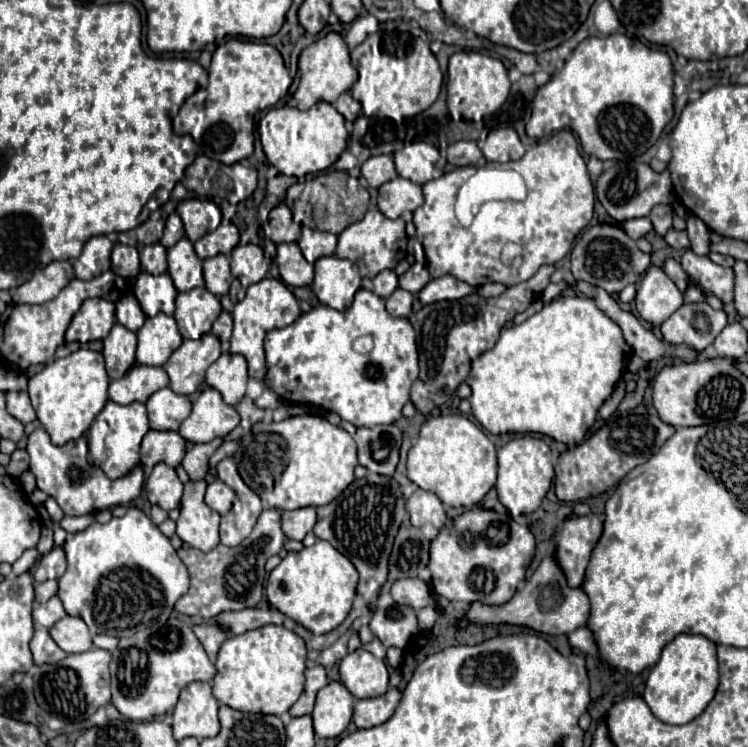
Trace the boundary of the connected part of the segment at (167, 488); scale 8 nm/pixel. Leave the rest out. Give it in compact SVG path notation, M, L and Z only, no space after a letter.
M157 464L145 482L145 490L151 504L157 504L165 512L169 512L179 506L183 484L171 466Z

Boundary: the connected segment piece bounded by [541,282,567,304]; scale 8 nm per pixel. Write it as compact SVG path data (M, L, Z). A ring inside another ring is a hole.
M561 282L561 284L549 284L547 288L545 288L545 292L541 294L541 300L543 300L543 304L547 304L547 302L551 302L553 298L557 298L563 290L567 288L567 284L565 282Z

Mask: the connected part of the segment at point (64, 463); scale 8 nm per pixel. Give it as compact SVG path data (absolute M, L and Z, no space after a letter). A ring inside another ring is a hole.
M37 428L31 432L27 442L27 452L31 456L29 470L37 478L37 488L45 494L53 496L61 510L67 516L81 516L81 514L95 514L99 510L129 504L135 500L143 488L143 470L141 466L133 468L127 476L109 480L99 468L89 466L87 462L87 440L79 438L73 442L67 442L65 446L55 446L49 440L49 434L43 428Z

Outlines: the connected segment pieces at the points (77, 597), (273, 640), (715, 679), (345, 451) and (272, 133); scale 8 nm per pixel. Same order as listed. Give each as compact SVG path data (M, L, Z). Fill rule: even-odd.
M135 506L123 518L113 518L107 524L93 522L83 532L67 536L63 550L67 554L67 572L59 578L59 592L65 612L85 620L91 634L107 634L129 638L141 628L165 622L173 612L175 602L189 590L189 574L169 538Z
M261 626L223 642L217 656L213 696L239 712L281 716L297 702L305 684L305 642L285 626Z
M679 634L663 648L659 662L651 668L643 700L647 702L655 718L659 718L665 724L681 726L691 722L705 710L705 706L715 696L717 684L719 684L719 674L717 674L715 644L705 636Z
M291 416L285 418L283 422L271 422L271 424L275 424L275 432L279 432L285 438L287 448L285 448L283 472L277 476L273 492L267 496L267 500L263 500L265 506L277 510L297 510L303 506L319 508L335 500L355 480L353 470L357 466L357 446L355 440L343 428L329 424L321 416Z
M319 102L305 112L289 106L271 108L259 120L257 130L269 164L275 166L281 174L295 178L327 170L345 150L349 136L345 128L345 118L329 102Z

